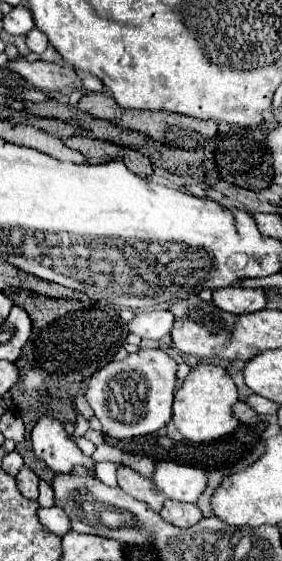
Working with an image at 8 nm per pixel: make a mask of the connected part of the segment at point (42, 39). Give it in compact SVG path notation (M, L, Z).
M32 28L32 30L26 34L26 46L30 48L30 52L42 54L42 52L48 48L48 38L46 38L40 30Z

